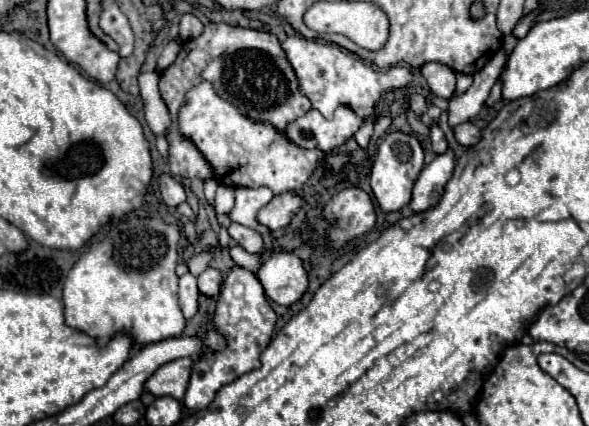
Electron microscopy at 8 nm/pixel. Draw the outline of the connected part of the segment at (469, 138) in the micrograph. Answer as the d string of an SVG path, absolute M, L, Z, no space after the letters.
M460 123L452 131L454 131L456 141L460 145L464 145L464 147L472 147L472 145L476 145L480 141L480 131L472 123Z

